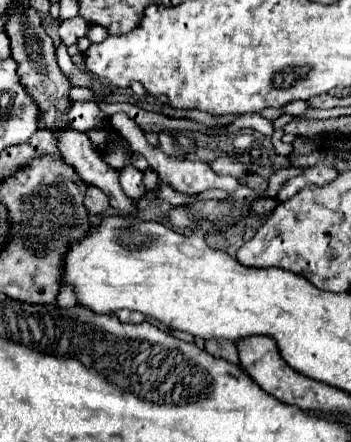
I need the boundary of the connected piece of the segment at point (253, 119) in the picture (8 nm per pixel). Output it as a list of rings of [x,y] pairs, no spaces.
[[[256,113],[244,114],[237,117],[229,124],[228,133],[236,133],[243,128],[252,128],[267,136],[272,136],[274,132],[272,122]]]

